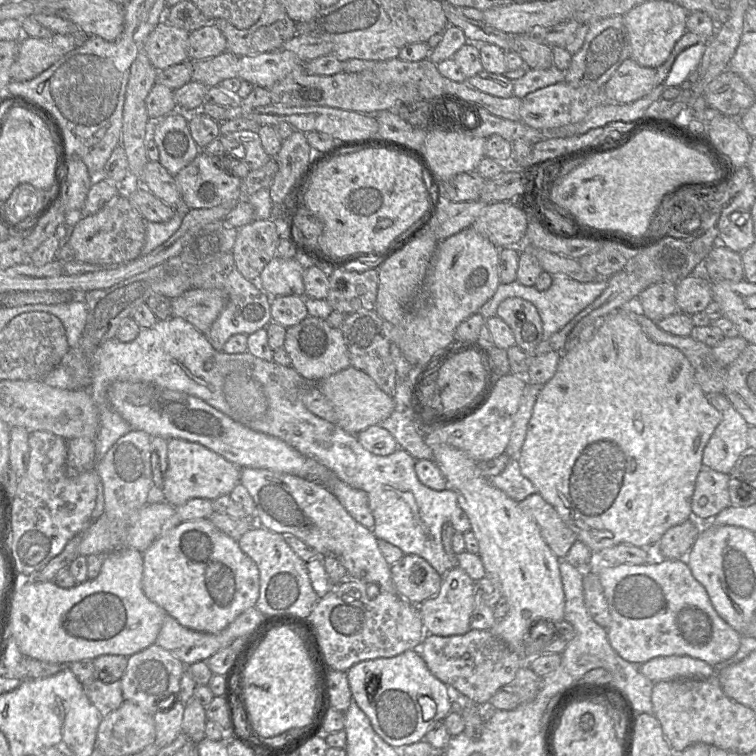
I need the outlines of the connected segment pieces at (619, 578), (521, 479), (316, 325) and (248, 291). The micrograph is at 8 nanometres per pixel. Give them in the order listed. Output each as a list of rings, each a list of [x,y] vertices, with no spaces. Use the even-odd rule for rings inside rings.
[[[650,549],[650,562],[646,564],[632,565],[605,563],[592,568],[591,572],[597,574],[608,603],[611,621],[609,626],[605,627],[605,629],[609,643],[614,651],[624,660],[631,663],[643,664],[652,658],[660,656],[690,656],[703,660],[713,667],[715,665],[721,665],[722,662],[732,658],[739,650],[741,642],[740,633],[717,614],[706,589],[694,578],[685,559],[661,559],[653,549]]]
[[[510,458],[505,469],[500,474],[487,479],[493,486],[502,490],[507,496],[517,502],[537,493],[534,484],[521,473],[517,459]]]
[[[308,315],[300,323],[288,327],[286,329],[283,347],[289,354],[291,366],[309,381],[319,381],[351,366],[348,349],[341,330],[331,327],[325,319],[319,317]]]
[[[232,252],[222,255],[216,255],[210,260],[203,260],[192,275],[192,289],[219,289],[227,295],[227,303],[219,314],[217,319],[213,322],[207,334],[204,334],[214,349],[223,351],[224,344],[227,340],[235,334],[246,334],[247,336],[256,332],[257,330],[266,327],[271,320],[271,297],[258,285],[258,282],[252,282],[245,279],[238,271]]]

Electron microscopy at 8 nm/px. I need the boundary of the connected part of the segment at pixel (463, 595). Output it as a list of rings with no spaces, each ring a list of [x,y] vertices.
[[[458,565],[442,577],[439,592],[418,606],[425,632],[437,636],[464,635],[471,629],[470,617],[475,608],[475,581]]]

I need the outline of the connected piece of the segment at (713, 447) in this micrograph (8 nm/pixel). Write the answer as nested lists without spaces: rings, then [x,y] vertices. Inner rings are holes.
[[[708,394],[708,400],[722,414],[722,420],[703,450],[702,464],[729,474],[739,455],[749,447],[750,425],[724,394]]]

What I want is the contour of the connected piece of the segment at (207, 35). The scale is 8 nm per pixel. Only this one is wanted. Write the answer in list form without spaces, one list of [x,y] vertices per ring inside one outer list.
[[[213,23],[189,33],[188,60],[197,61],[215,57],[225,52],[226,49],[226,38]]]

